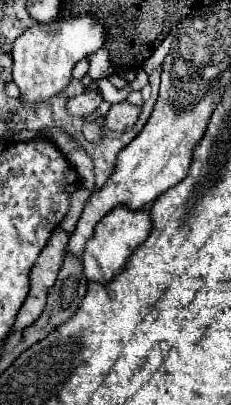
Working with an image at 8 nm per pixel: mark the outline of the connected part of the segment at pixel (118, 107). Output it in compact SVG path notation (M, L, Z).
M128 101L116 103L116 105L110 107L110 111L106 115L106 129L128 131L128 129L134 127L134 123L138 121L140 113L142 113L140 105L132 105Z

